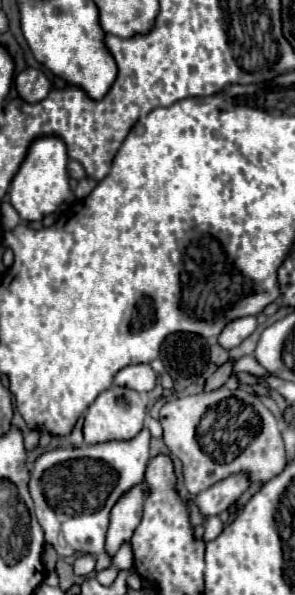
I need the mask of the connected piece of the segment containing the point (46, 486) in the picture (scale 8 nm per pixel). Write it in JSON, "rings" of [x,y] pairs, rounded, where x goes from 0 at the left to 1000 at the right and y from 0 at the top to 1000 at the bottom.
{"rings":[[[485,719],[451,739],[180,753],[112,776],[98,827],[119,844],[119,867],[153,894],[153,911],[173,914],[207,938],[281,928],[329,934],[336,958],[376,948],[356,928],[369,864],[410,834],[485,810],[505,773],[505,739],[512,729]]]}

